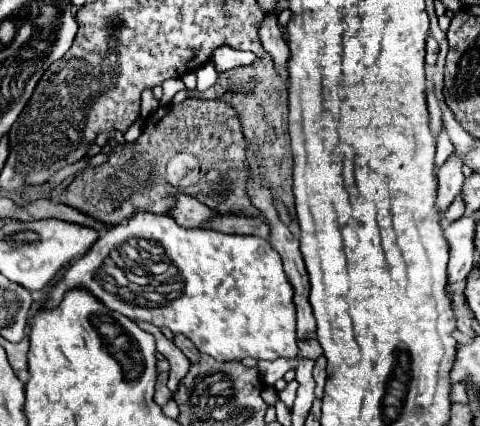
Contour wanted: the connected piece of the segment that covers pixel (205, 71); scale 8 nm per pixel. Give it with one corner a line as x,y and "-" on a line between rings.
207,63
205,67
199,67
199,69
197,69
197,91
209,89
215,81
217,81
217,71
215,71
215,67
211,67
209,63

